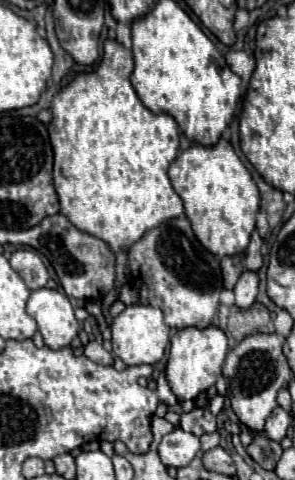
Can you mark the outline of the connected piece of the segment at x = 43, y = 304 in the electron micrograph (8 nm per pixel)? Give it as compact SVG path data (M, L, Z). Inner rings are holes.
M35 289L27 301L27 313L37 321L45 345L51 349L69 347L71 339L79 331L75 311L63 291Z

